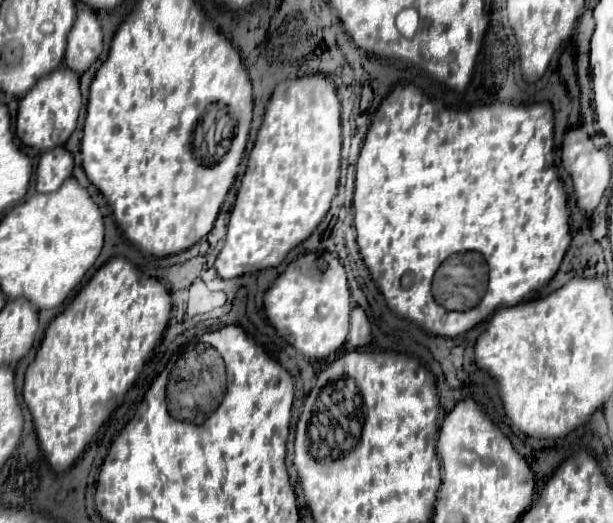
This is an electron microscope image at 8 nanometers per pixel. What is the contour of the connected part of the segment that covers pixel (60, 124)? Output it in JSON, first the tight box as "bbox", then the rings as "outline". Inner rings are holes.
{"bbox":[16,69,82,153],"outline":[[[58,69],[52,71],[52,75],[46,75],[20,99],[18,103],[18,117],[16,117],[16,135],[18,139],[28,145],[38,149],[40,153],[50,151],[54,147],[62,147],[68,137],[74,133],[80,107],[82,107],[82,95],[80,95],[80,75],[68,69]]]}

